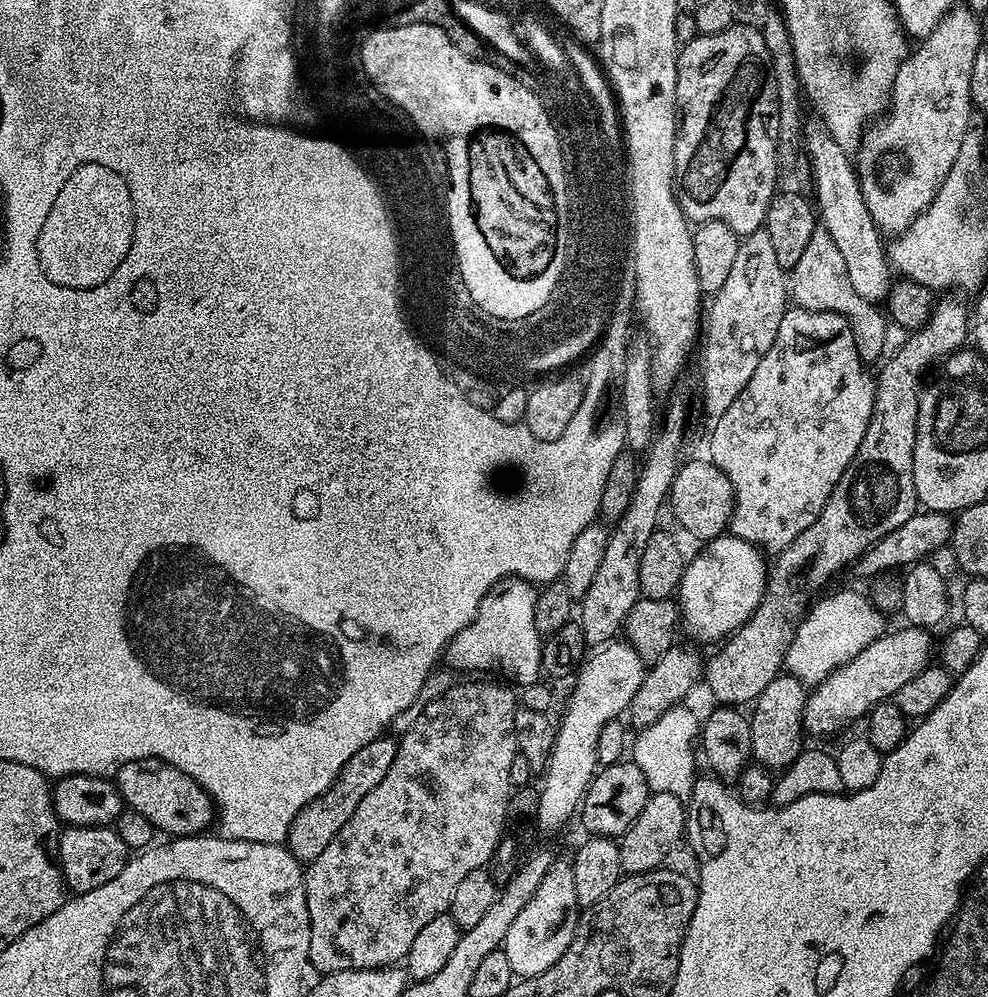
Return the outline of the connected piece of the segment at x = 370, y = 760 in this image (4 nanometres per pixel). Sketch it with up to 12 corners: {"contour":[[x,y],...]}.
{"contour":[[381,734],[298,810],[286,846],[311,864],[386,778],[397,741]]}

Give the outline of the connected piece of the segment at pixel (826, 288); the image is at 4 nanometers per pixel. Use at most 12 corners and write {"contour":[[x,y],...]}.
{"contour":[[818,224],[790,272],[802,309],[850,322],[866,364],[885,355],[885,313],[859,297]]}

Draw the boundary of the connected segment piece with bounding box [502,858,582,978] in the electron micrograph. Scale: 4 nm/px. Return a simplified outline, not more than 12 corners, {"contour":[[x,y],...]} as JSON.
{"contour":[[553,859],[502,947],[513,977],[550,970],[581,911],[571,859]]}

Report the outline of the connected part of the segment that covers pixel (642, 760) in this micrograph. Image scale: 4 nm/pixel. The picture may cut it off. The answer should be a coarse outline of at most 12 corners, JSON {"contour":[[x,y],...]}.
{"contour":[[666,710],[639,729],[630,758],[653,793],[687,798],[702,724]]}

